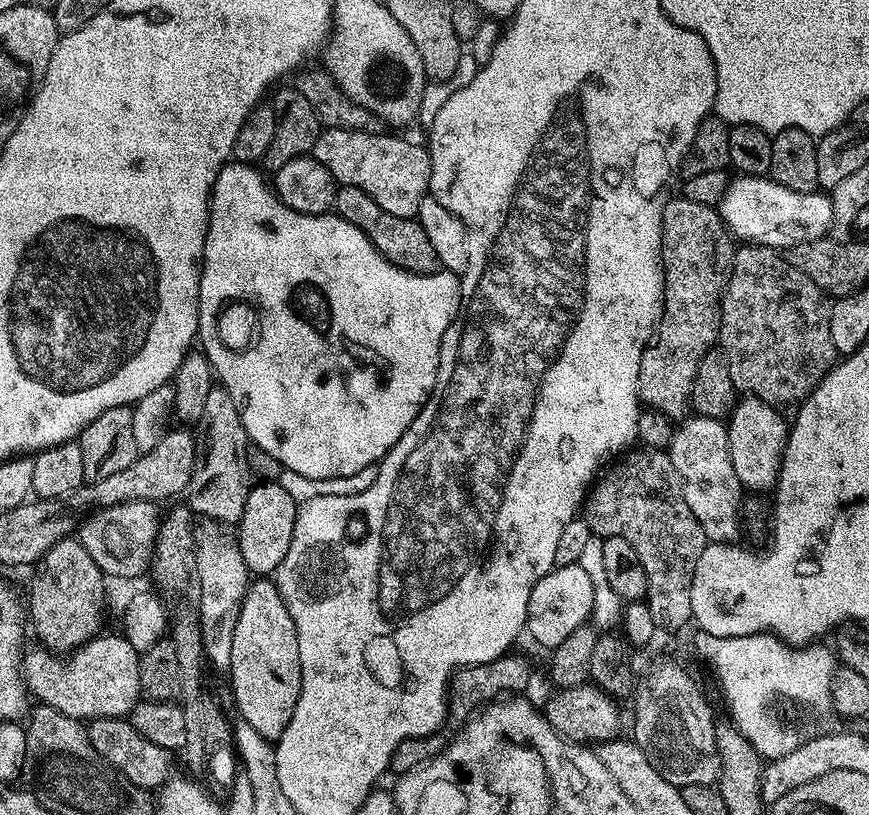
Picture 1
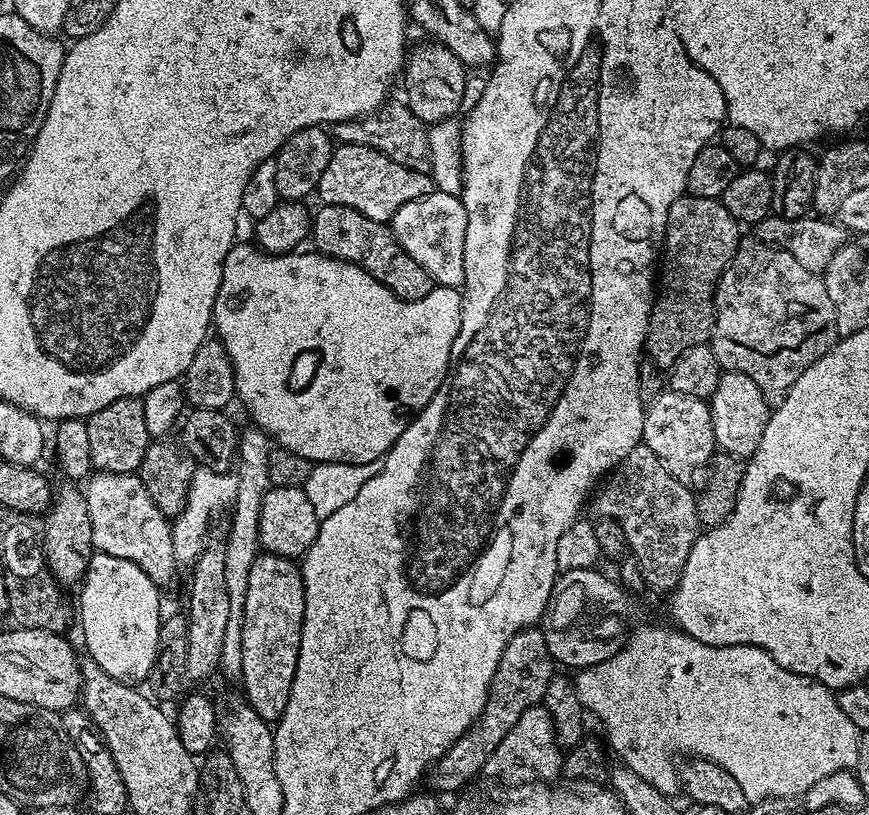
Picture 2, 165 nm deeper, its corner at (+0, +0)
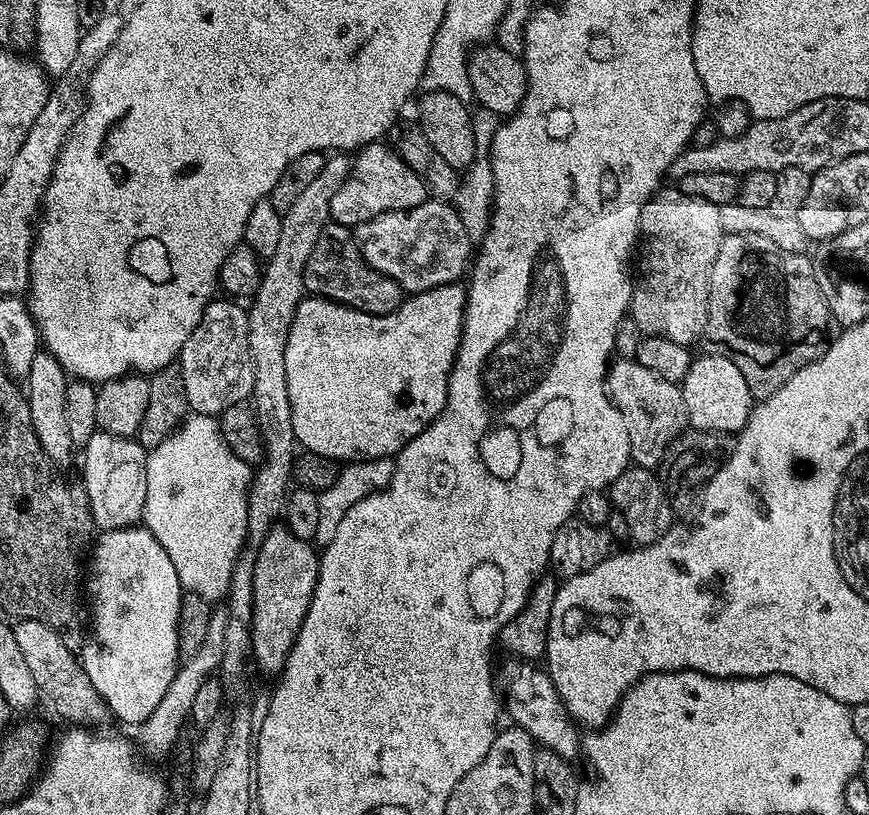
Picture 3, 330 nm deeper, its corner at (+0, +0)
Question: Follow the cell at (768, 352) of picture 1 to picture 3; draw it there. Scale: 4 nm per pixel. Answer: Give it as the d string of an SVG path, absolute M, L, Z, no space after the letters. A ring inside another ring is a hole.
M758 234L725 235L710 270L708 317L703 339L708 340L709 353L730 358L730 362L742 370L742 378L746 378L746 386L750 386L753 397L774 394L795 372L826 354L837 335L837 322L830 306L826 306L826 298L822 298L822 290L818 290L814 266L805 253L782 250L782 246L774 246L774 242Z

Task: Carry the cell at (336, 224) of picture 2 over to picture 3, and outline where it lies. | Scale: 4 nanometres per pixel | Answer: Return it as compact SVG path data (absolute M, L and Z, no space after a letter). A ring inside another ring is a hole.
M329 222L322 234L318 234L318 242L314 242L314 251L304 271L304 291L375 316L398 310L406 299L406 293L398 282L374 270L364 261L349 225L335 222Z

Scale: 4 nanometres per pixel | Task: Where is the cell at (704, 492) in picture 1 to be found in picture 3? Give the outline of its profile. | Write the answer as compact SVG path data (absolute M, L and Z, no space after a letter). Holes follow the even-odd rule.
M617 359L611 363L608 371L606 387L613 404L623 415L626 422L626 430L630 439L631 463L638 468L657 467L656 463L665 459L669 451L669 442L680 436L687 429L688 411L686 410L685 398L681 394L679 385L671 383L668 379L658 378L654 370L646 369L636 360Z

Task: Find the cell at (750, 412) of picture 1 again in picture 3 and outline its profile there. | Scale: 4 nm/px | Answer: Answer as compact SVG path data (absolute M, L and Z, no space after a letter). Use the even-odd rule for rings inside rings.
M715 354L697 355L693 359L686 378L679 385L684 395L688 423L701 432L723 432L738 434L746 426L754 407L754 397L742 370L730 362L730 358Z

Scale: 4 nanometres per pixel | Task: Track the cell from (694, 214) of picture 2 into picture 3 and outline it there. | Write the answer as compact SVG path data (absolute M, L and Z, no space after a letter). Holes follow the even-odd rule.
M679 190L663 192L644 205L644 214L640 218L640 236L643 243L638 248L640 273L637 271L634 276L630 318L639 326L644 336L657 336L670 342L692 346L704 334L708 317L710 270L714 266L714 258L718 258L718 246L724 241L726 233L722 230L719 204L687 196Z

